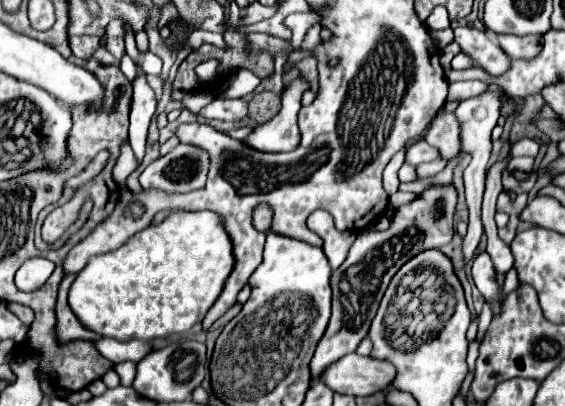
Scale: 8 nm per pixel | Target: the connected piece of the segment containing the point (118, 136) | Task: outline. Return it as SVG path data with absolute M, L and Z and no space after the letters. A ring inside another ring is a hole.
M94 58L90 60L80 60L80 66L84 66L104 84L106 88L106 98L104 98L104 116L92 116L92 112L84 108L72 108L72 132L68 138L68 150L76 158L76 166L88 166L90 160L100 152L100 150L110 150L112 158L110 162L114 164L116 158L120 156L120 148L128 142L128 114L130 114L130 82L122 74L118 66L108 66L102 64Z

